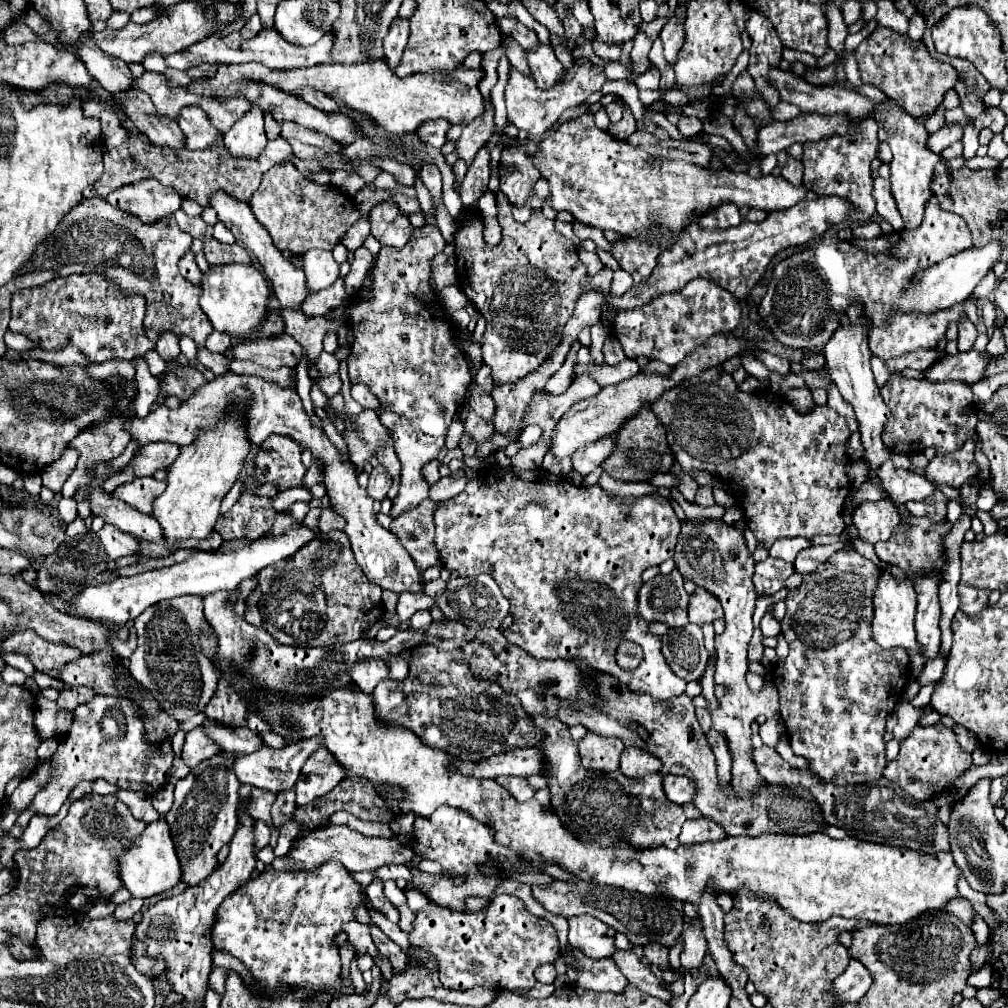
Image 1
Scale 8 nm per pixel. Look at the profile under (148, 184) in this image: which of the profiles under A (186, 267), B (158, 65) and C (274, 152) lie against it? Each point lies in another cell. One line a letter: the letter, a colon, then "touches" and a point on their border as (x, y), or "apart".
A: apart
B: apart
C: touches (143, 179)

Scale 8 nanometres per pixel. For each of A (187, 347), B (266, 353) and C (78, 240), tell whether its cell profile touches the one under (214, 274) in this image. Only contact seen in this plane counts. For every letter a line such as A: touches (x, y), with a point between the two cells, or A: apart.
A: apart
B: touches (246, 338)
C: touches (208, 319)

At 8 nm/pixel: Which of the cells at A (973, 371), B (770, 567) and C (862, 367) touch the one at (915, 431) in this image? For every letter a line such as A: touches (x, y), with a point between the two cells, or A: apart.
A: touches (948, 380)
B: apart
C: touches (886, 421)

